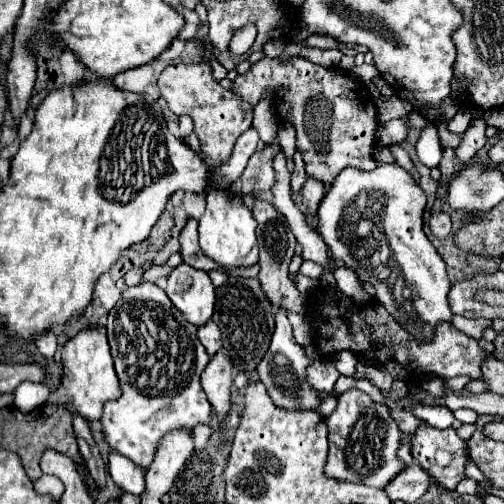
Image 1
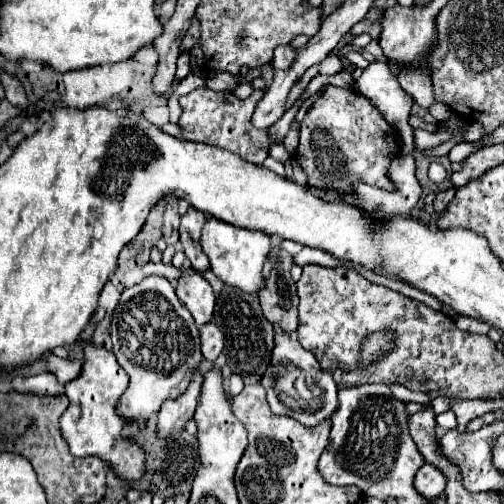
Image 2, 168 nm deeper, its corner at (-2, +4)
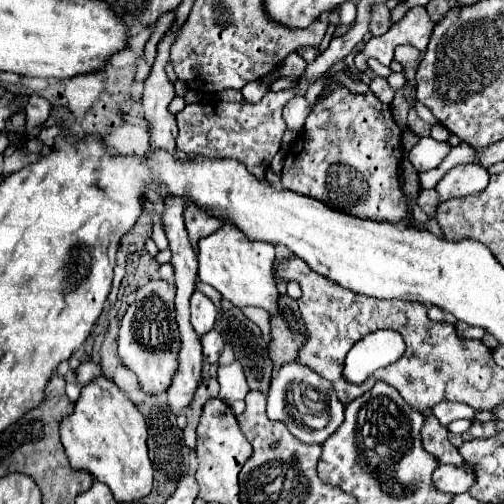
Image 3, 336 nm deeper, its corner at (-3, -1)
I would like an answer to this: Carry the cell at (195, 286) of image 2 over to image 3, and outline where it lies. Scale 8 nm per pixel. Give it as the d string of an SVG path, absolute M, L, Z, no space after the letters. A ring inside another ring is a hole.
M195 291L191 297L191 325L195 333L205 335L207 331L211 331L215 317L217 317L215 305L201 291Z

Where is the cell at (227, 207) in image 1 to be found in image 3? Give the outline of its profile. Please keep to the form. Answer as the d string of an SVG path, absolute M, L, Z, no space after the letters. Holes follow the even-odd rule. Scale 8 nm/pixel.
M225 223L215 233L207 235L199 241L199 281L209 283L215 287L223 299L231 301L235 307L261 307L269 313L269 317L277 311L277 287L273 281L273 261L275 261L275 247L263 241L251 241L243 235L233 223Z

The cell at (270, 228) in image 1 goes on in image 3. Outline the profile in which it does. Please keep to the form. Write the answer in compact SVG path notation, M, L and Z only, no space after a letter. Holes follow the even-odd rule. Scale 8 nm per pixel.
M283 295L279 297L279 311L271 319L269 359L279 369L283 363L299 359L299 349L307 341L307 327L301 319L297 301Z

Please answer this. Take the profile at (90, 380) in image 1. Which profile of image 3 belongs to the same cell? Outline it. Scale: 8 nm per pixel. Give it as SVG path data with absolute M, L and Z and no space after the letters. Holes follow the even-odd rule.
M99 377L81 389L81 397L75 403L75 411L61 423L61 441L67 457L75 469L89 471L97 481L105 483L117 503L141 501L153 491L153 467L147 455L147 427L139 409L117 389L117 385L105 377Z

